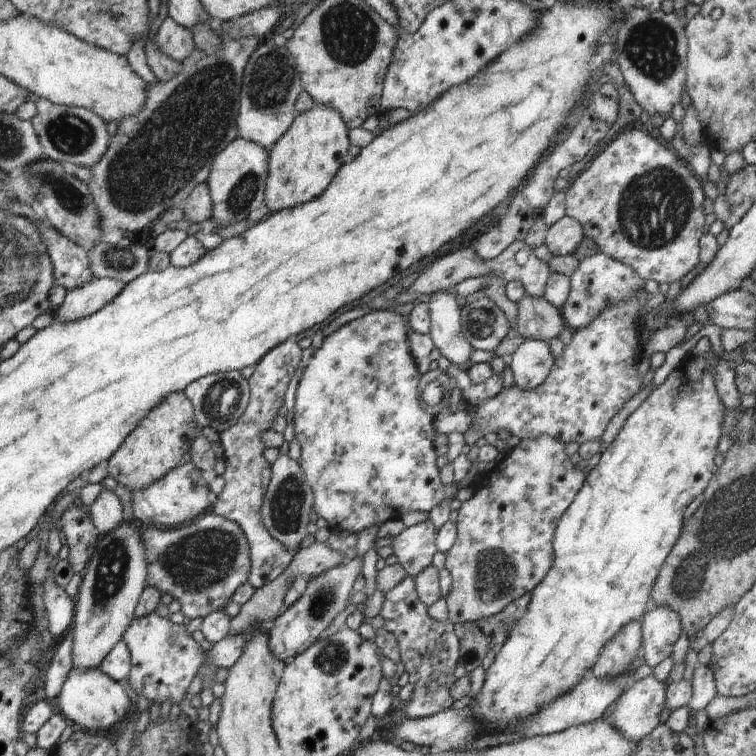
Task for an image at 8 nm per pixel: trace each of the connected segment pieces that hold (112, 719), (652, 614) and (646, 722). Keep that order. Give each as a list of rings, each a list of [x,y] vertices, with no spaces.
[[[72,669],[66,677],[61,693],[55,700],[56,711],[63,715],[75,728],[91,733],[112,728],[116,722],[130,718],[132,704],[126,693],[124,683],[112,680],[100,669],[80,672]]]
[[[649,606],[640,623],[642,633],[640,650],[642,650],[643,662],[654,668],[673,653],[674,643],[682,633],[681,622],[678,613],[675,613],[671,608]]]
[[[651,675],[631,682],[611,706],[606,718],[626,738],[638,742],[661,724],[660,712],[664,710],[665,700],[665,684]]]

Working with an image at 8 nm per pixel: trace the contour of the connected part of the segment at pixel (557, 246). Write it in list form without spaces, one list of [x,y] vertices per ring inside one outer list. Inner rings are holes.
[[[565,216],[547,230],[545,244],[553,257],[566,256],[575,252],[584,237],[583,226]]]

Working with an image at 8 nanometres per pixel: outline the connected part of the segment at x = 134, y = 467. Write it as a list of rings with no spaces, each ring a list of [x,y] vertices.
[[[183,391],[169,394],[143,417],[122,446],[107,460],[109,476],[132,493],[146,490],[153,482],[160,480],[180,464],[182,456],[189,452],[192,442],[199,434],[195,410],[188,397]]]

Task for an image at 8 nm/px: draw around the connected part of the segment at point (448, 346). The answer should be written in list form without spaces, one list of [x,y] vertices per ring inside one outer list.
[[[447,291],[434,293],[428,303],[431,318],[429,334],[441,356],[467,371],[473,348],[462,334],[461,307],[457,298]]]

